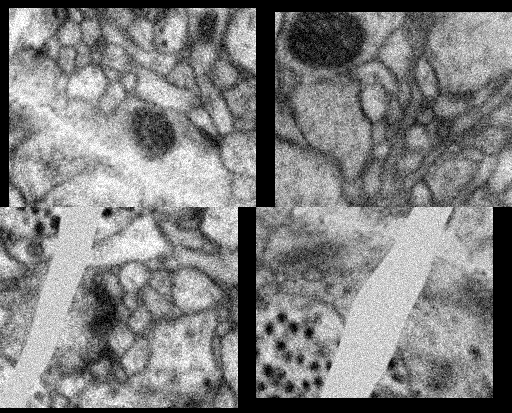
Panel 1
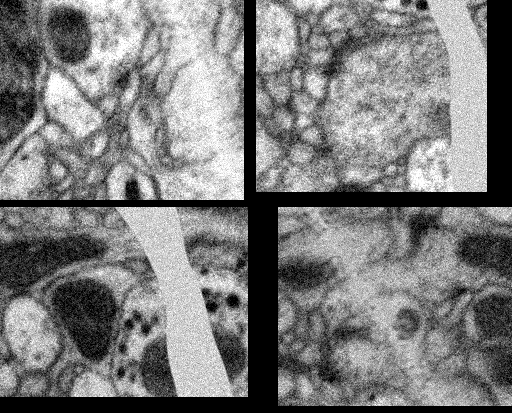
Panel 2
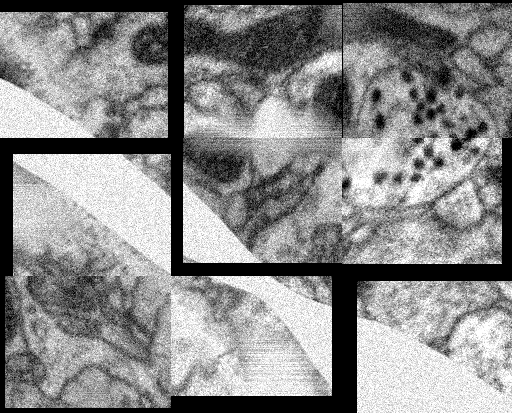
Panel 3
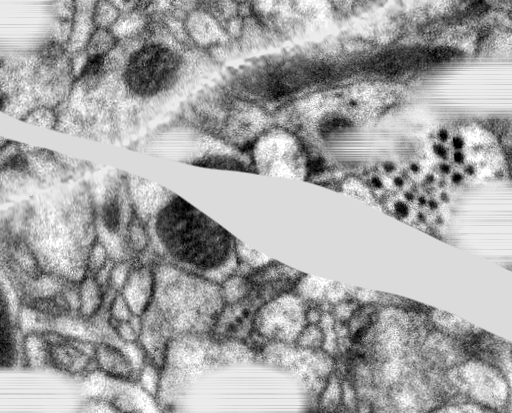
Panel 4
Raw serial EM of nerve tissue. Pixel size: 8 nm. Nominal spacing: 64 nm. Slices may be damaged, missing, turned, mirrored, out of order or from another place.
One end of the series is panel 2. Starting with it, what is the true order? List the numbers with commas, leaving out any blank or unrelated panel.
2, 3, 4, 1

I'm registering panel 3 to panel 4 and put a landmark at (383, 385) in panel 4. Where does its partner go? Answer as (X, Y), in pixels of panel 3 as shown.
(407, 302)

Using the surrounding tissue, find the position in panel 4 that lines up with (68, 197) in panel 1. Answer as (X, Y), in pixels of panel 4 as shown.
(208, 151)

